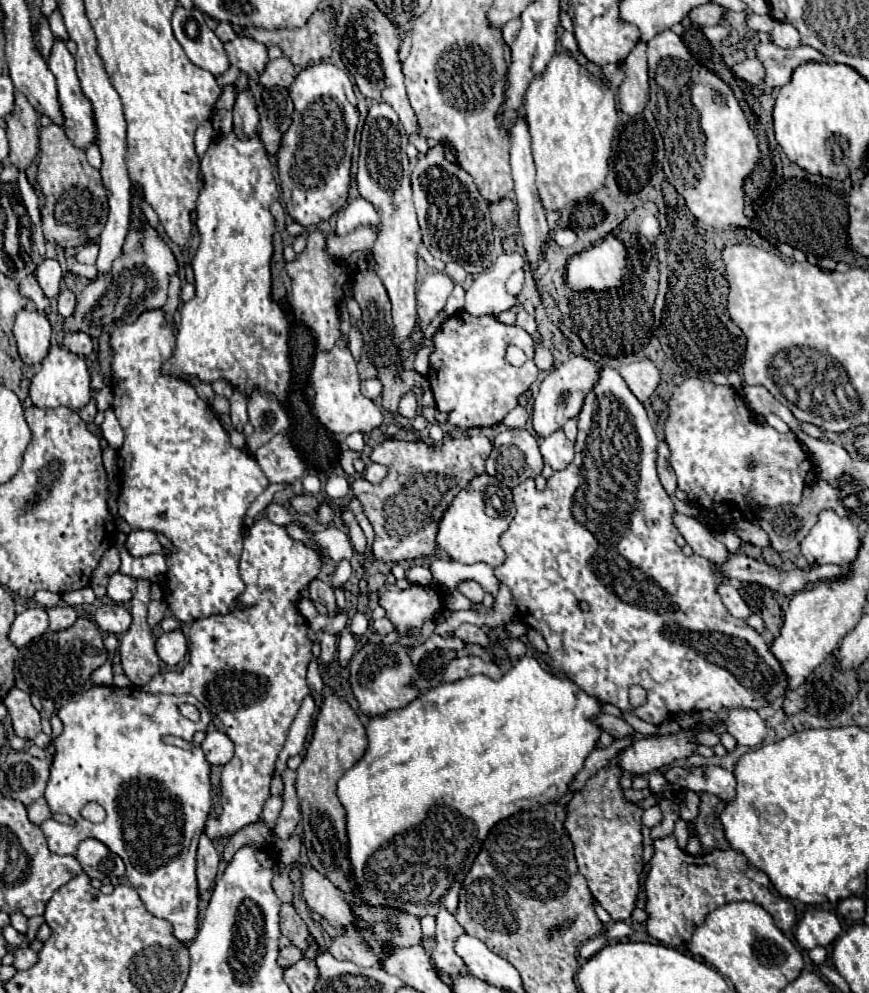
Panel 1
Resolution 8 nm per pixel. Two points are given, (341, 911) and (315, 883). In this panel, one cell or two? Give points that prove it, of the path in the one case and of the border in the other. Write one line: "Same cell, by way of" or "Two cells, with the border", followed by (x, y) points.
Same cell, by way of (329, 898)

